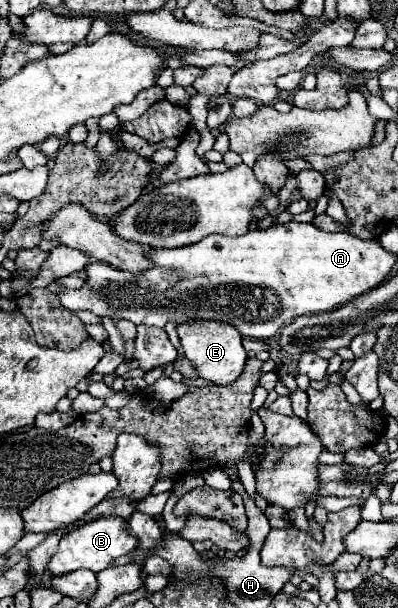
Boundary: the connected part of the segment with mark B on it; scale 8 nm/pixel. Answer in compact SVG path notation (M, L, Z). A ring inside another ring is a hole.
M98 517L96 521L86 523L82 529L68 533L66 537L62 537L58 551L50 559L48 571L52 575L64 575L76 569L90 569L94 573L106 569L114 559L118 559L120 555L128 555L138 545L138 539L126 533L124 523L126 521L118 521L118 517Z

